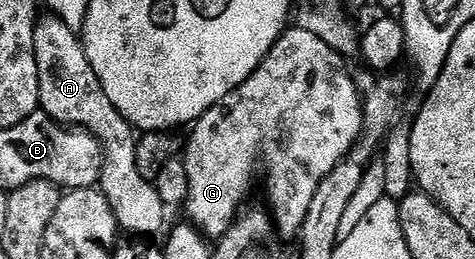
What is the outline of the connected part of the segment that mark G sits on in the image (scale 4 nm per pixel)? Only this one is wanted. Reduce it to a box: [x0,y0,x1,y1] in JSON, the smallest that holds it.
[184,25,364,239]

